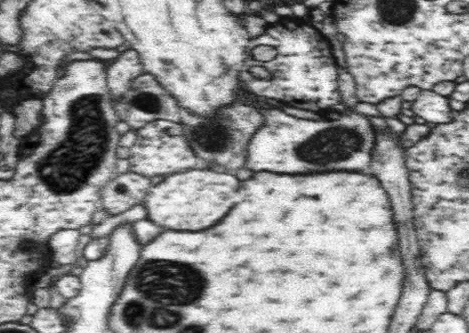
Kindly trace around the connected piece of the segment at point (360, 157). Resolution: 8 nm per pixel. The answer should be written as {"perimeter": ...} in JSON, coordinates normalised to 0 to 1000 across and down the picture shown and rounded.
{"perimeter":[[[567,315],[552,321],[563,345],[565,375],[539,405],[531,429],[522,502],[535,514],[578,520],[697,520],[727,514],[776,520],[789,498],[802,441],[802,396],[787,360],[757,336],[757,363],[744,351],[706,360],[663,360],[620,351],[597,324]]]}

